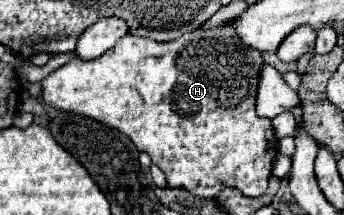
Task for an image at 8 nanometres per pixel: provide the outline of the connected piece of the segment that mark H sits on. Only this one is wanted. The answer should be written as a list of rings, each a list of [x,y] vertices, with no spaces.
[[[199,27],[171,43],[125,35],[101,57],[91,61],[75,57],[49,73],[41,79],[41,91],[49,107],[95,119],[125,133],[139,151],[149,153],[151,161],[163,169],[169,187],[183,187],[199,197],[215,197],[225,187],[237,187],[249,197],[259,197],[267,189],[271,163],[279,149],[271,119],[257,117],[253,109],[261,63],[261,53],[245,49],[225,27]]]

